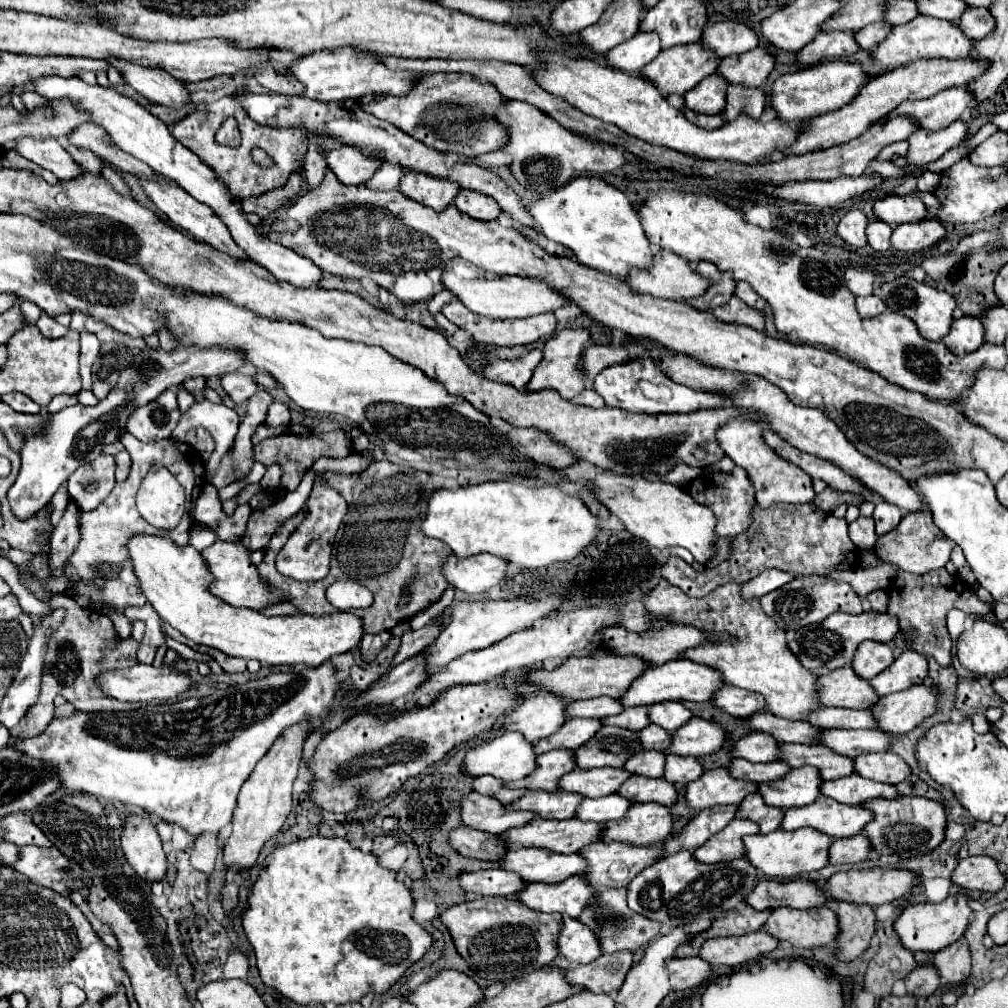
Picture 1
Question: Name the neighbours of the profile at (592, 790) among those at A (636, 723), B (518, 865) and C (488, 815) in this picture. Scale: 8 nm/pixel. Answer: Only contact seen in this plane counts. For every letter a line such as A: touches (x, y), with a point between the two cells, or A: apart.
A: apart
B: apart
C: apart

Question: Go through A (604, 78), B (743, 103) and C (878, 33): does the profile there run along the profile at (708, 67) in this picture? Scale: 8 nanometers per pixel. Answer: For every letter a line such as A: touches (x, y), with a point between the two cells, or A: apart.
A: touches (653, 84)
B: apart
C: apart

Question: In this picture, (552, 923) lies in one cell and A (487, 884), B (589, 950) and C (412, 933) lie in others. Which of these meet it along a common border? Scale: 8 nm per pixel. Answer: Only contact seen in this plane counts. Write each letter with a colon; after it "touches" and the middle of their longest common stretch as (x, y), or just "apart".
A: touches (500, 895)
B: touches (559, 935)
C: apart

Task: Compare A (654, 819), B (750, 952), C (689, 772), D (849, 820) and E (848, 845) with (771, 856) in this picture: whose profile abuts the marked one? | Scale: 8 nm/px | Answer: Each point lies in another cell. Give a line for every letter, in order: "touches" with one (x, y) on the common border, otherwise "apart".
A: apart
B: apart
C: apart
D: touches (809, 827)
E: touches (828, 850)

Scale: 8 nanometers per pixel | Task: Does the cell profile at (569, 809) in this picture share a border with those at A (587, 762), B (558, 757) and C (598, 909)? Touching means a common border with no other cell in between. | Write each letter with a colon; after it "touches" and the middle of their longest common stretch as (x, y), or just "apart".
A: apart
B: touches (543, 790)
C: apart

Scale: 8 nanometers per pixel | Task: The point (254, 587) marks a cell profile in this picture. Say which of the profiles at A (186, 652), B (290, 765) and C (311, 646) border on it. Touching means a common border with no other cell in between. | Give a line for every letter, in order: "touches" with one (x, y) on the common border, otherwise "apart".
A: apart
B: apart
C: touches (217, 596)

